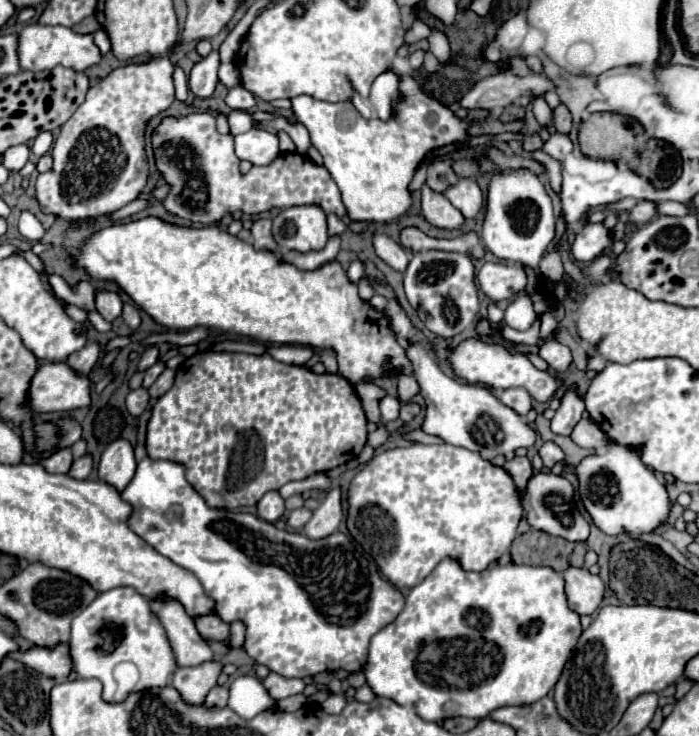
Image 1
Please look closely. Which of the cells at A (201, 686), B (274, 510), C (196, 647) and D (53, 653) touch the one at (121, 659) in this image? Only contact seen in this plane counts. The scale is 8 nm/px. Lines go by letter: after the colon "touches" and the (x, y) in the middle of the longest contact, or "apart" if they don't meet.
A: touches (172, 674)
B: apart
C: touches (164, 632)
D: touches (70, 656)

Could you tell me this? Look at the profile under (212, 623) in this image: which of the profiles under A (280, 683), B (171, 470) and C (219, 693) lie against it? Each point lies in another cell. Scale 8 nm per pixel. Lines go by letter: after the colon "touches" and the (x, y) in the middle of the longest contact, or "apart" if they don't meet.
A: apart
B: touches (221, 618)
C: apart

